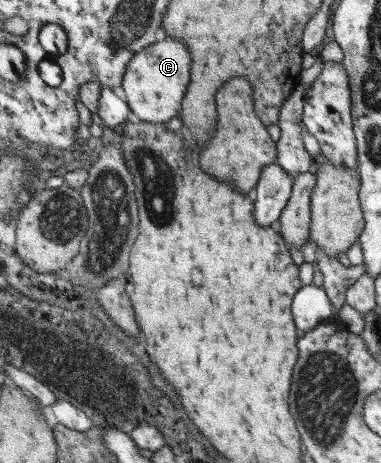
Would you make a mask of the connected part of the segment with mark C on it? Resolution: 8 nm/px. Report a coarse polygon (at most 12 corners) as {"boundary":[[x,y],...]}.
{"boundary":[[161,33],[122,81],[134,119],[170,123],[189,90],[190,48]]}

